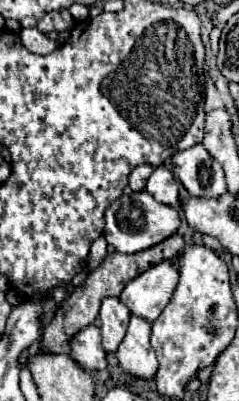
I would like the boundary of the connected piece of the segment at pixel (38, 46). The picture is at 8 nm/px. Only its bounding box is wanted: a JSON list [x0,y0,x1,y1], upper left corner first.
[20,28,58,54]

